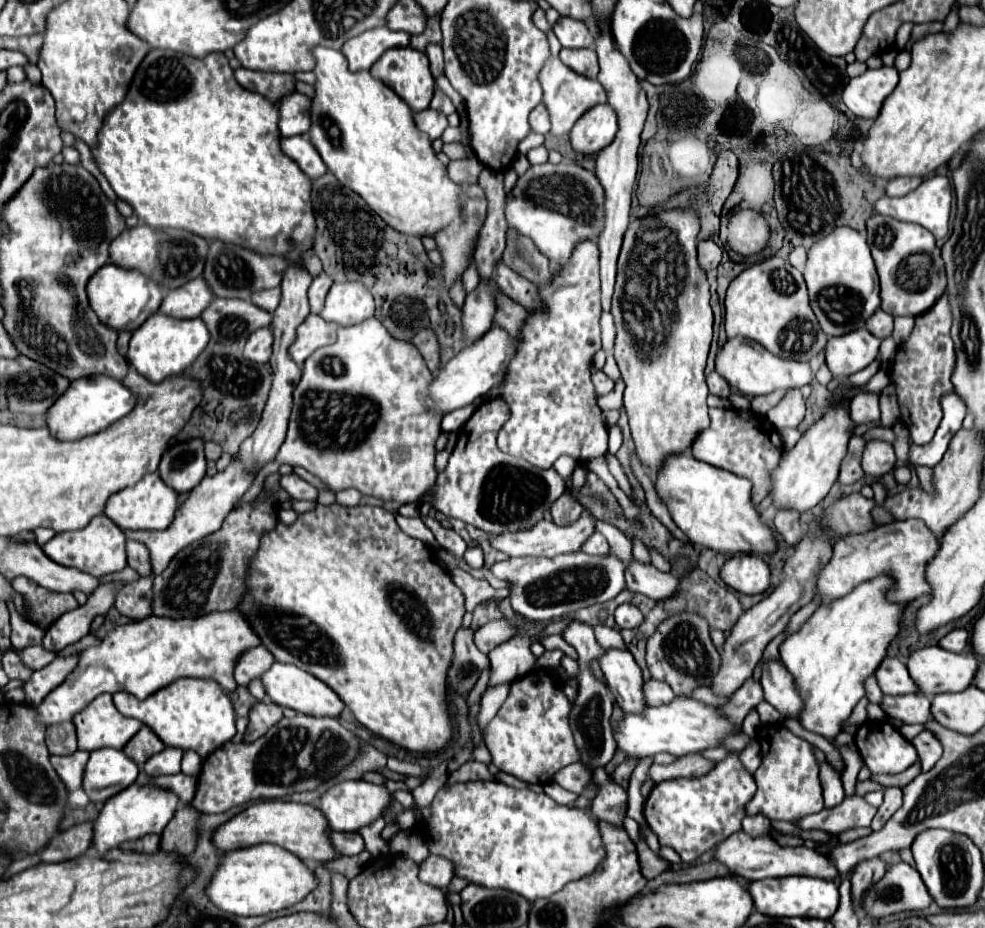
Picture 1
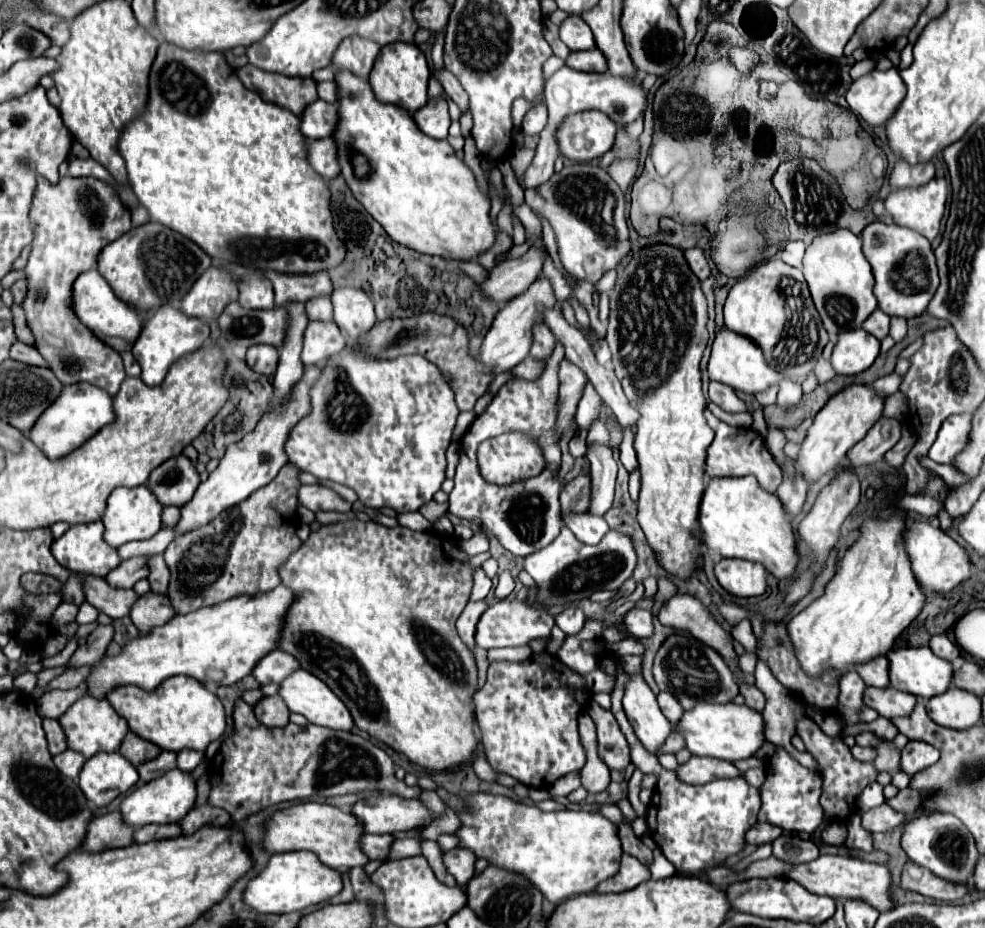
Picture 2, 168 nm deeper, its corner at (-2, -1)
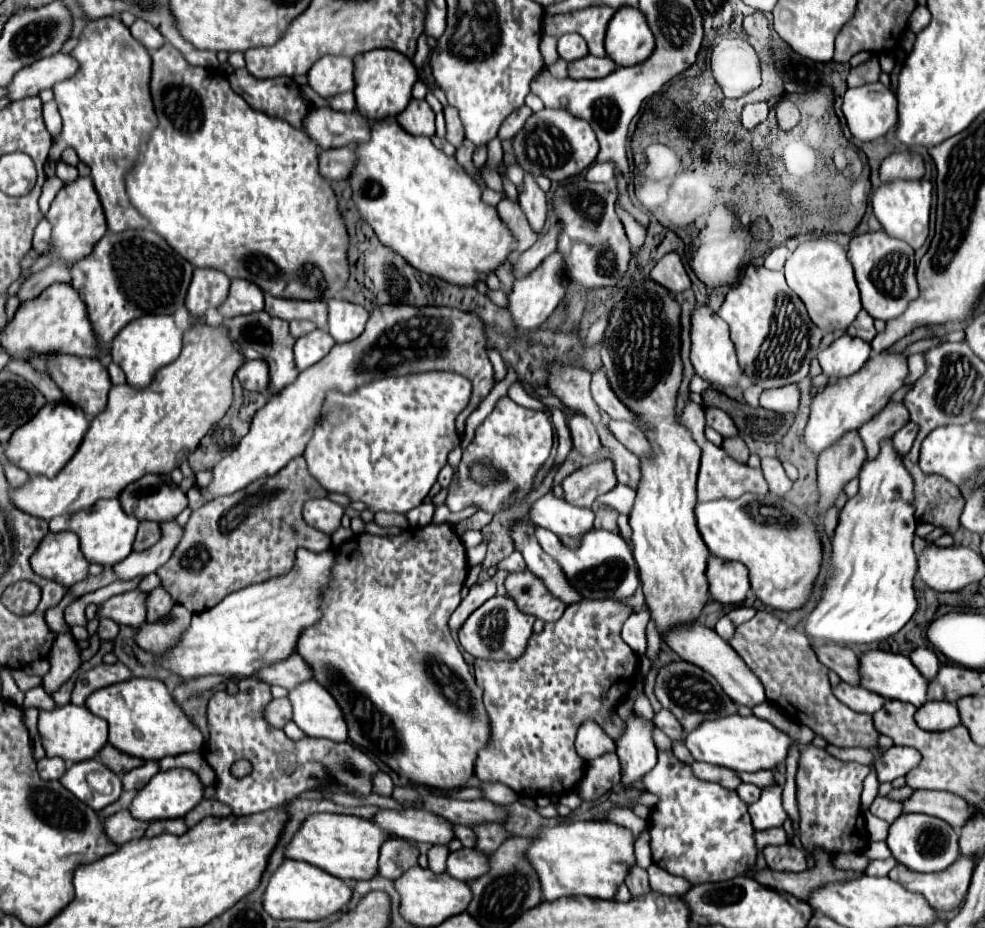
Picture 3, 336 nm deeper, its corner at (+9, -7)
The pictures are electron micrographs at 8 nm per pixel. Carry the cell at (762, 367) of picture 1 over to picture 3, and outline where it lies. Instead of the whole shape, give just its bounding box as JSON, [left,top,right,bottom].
[691,307,743,387]

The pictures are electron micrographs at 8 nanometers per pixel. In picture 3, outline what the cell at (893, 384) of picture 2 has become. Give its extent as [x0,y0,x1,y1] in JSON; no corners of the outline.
[905,353,925,385]

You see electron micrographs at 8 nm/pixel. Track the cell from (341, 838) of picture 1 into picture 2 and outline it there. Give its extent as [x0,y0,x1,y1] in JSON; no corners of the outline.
[362,835,394,861]

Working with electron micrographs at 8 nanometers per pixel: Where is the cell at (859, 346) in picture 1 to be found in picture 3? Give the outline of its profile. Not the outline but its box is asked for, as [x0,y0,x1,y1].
[817,333,871,377]

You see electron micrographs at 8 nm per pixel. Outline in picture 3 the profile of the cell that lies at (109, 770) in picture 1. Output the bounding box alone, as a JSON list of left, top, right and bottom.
[59,759,123,811]

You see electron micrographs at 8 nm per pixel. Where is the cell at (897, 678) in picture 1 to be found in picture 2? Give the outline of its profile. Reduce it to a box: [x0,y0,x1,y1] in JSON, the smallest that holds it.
[854,657,890,687]

